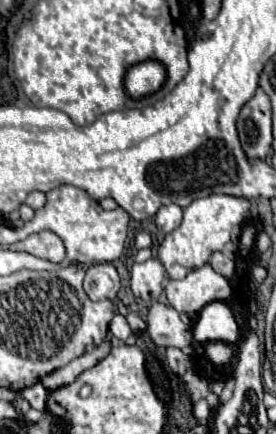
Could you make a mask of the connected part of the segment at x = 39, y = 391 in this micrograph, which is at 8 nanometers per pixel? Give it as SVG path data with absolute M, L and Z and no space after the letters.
M40 382L34 384L34 386L30 386L30 388L26 388L26 390L22 390L20 394L22 394L22 398L26 398L30 402L32 408L36 408L36 410L44 410L46 408L48 390Z

